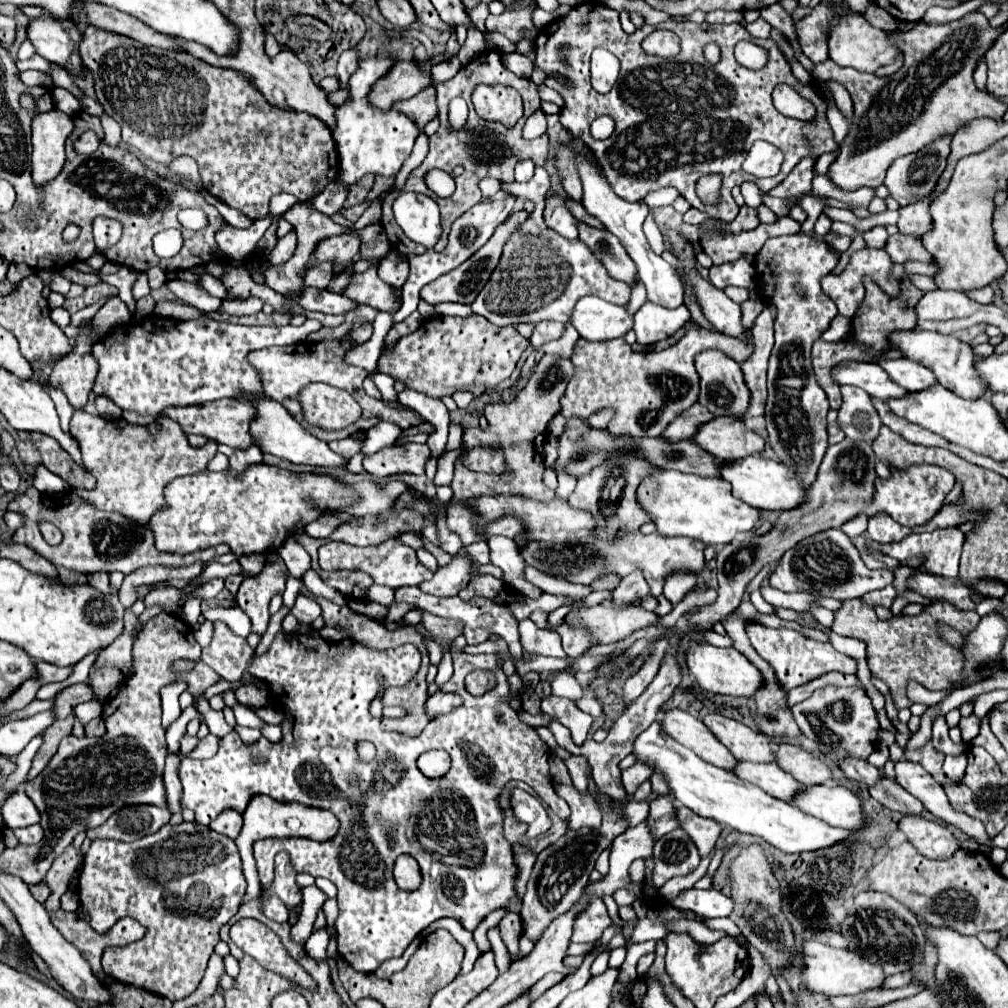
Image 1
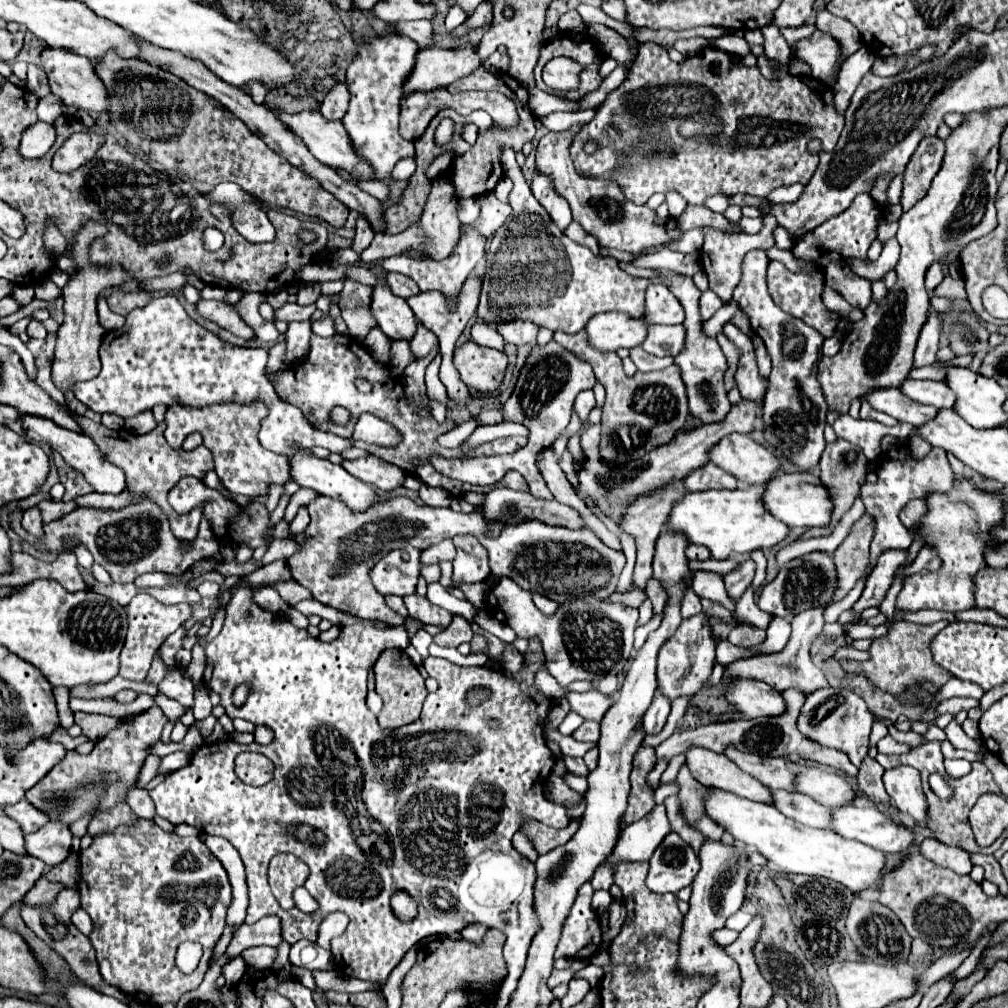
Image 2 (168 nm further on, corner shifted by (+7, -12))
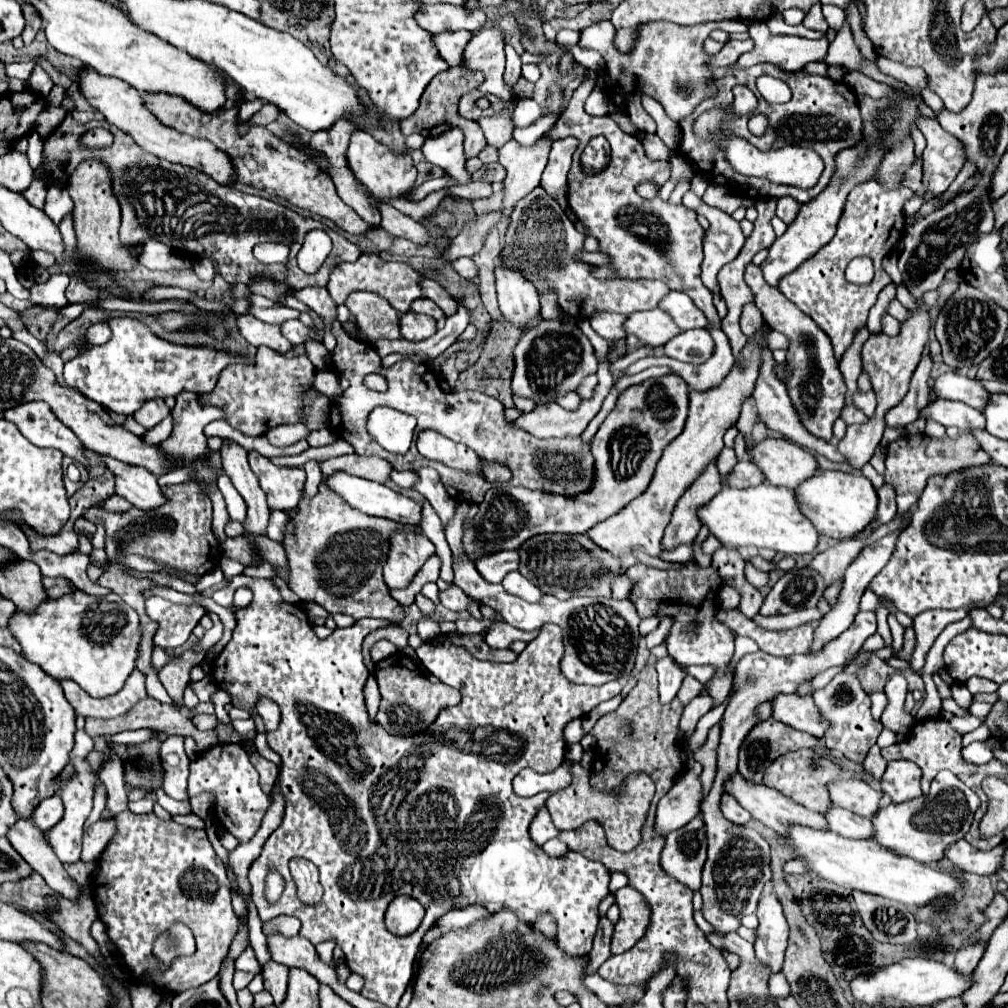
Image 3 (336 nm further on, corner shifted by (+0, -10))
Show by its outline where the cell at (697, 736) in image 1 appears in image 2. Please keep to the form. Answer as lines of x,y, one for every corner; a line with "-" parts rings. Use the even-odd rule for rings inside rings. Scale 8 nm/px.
690,746
684,752
684,756
686,756
686,766
700,784
714,784
716,788
730,790
742,798
772,804
768,788
758,780
754,780
750,774
742,772
724,754
706,750
702,746

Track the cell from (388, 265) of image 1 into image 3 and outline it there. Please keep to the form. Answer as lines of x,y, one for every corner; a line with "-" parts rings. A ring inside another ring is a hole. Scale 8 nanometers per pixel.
423,278
421,288
425,290
425,298
433,300
445,312
445,316
451,316
451,314
457,312
457,302
451,298
451,294
437,280

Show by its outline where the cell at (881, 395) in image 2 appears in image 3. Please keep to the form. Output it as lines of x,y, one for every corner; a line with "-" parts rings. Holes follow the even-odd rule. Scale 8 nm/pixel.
943,400
927,404
921,410
921,418
933,418
943,426
955,426
959,430
985,430
983,412
955,400

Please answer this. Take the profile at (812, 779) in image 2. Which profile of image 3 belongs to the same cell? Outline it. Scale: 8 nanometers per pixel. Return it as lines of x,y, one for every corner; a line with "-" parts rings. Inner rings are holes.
845,778
841,782
833,782
833,786
829,786
829,794
835,806
841,806
865,818
873,818
879,812
879,800
883,796
865,782

